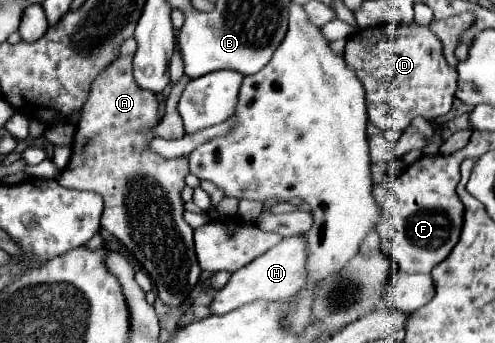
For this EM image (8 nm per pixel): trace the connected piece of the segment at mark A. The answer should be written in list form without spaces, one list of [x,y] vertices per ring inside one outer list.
[[[117,59],[107,69],[103,69],[89,87],[89,97],[83,105],[81,121],[77,123],[77,133],[73,141],[73,155],[69,165],[59,175],[59,183],[69,189],[93,191],[103,197],[105,209],[101,217],[101,227],[113,233],[133,255],[141,261],[141,265],[151,275],[157,297],[177,307],[185,301],[189,291],[199,279],[201,267],[197,263],[197,255],[193,249],[193,229],[183,219],[183,201],[181,189],[185,187],[185,175],[189,173],[187,157],[163,159],[147,149],[147,143],[153,139],[149,127],[159,123],[159,103],[155,93],[141,89],[131,73],[131,59]]]

